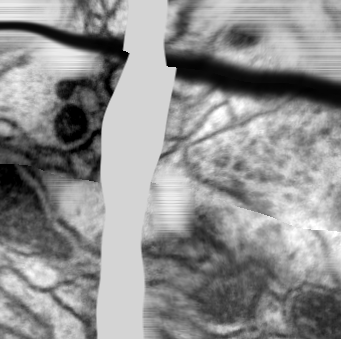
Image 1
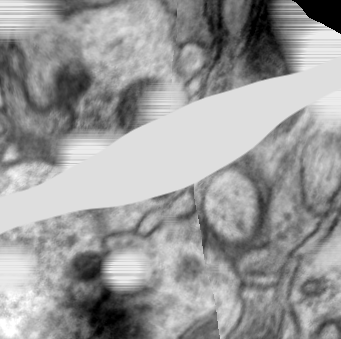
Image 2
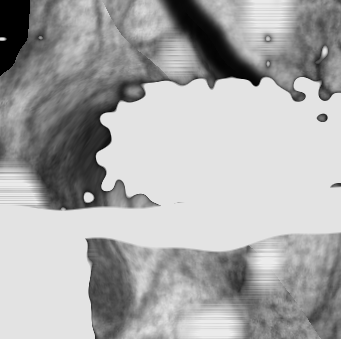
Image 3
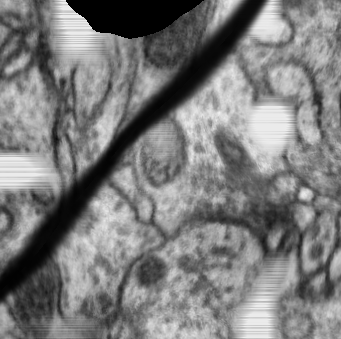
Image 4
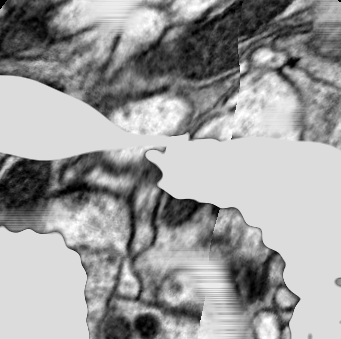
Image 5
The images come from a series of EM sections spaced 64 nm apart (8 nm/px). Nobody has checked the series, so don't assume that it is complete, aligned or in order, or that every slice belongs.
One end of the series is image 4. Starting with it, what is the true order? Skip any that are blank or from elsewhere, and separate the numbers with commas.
4, 2, 3, 5, 1

